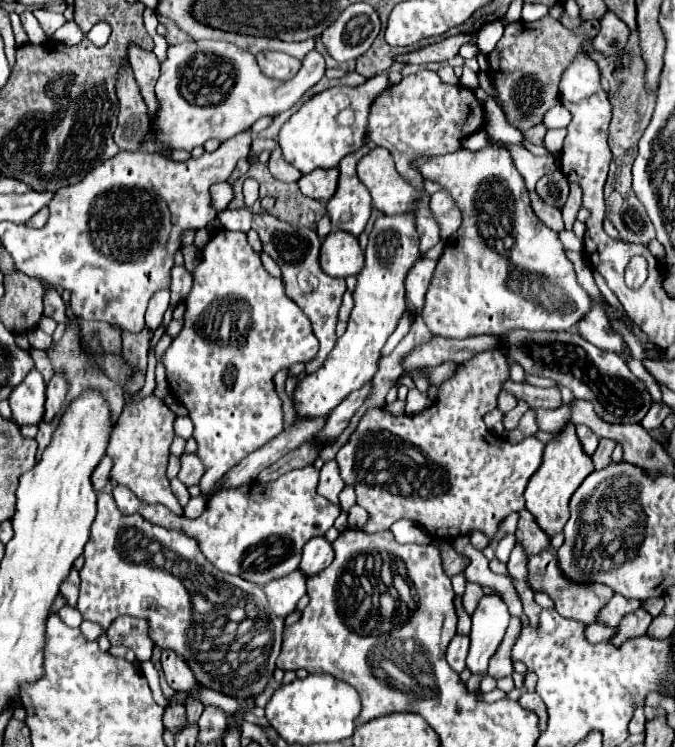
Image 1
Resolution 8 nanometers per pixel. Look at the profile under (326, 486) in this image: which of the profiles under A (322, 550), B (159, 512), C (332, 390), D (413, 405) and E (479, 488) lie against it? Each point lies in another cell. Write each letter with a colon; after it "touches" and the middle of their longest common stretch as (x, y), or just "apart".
A: apart
B: touches (321, 494)
C: apart
D: apart
E: touches (339, 472)

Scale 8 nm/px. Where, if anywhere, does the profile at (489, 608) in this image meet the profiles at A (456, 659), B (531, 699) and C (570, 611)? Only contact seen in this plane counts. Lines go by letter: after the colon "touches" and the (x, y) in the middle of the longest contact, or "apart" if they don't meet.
A: touches (467, 653)
B: apart
C: apart

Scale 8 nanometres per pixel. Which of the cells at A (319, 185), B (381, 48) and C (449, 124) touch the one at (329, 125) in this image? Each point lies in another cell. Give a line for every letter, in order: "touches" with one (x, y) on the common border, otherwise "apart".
A: touches (320, 168)
B: touches (377, 73)
C: touches (370, 110)

